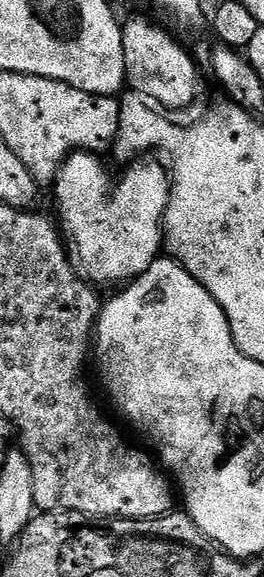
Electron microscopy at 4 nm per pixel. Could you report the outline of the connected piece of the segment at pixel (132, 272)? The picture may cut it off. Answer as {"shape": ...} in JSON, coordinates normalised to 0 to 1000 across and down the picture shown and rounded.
{"shape":[[[295,262],[261,269],[235,291],[242,310],[242,338],[212,345],[212,359],[227,364],[223,385],[235,388],[235,407],[250,416],[258,445],[273,452],[288,471],[330,490],[367,499],[424,497],[436,490],[481,494],[519,484],[587,449],[614,442],[614,388],[621,364],[636,359],[636,334],[644,329],[644,303],[617,281],[587,282],[587,274],[545,272],[504,281],[485,296],[443,317],[424,317],[409,296],[375,282],[360,267]]]}

